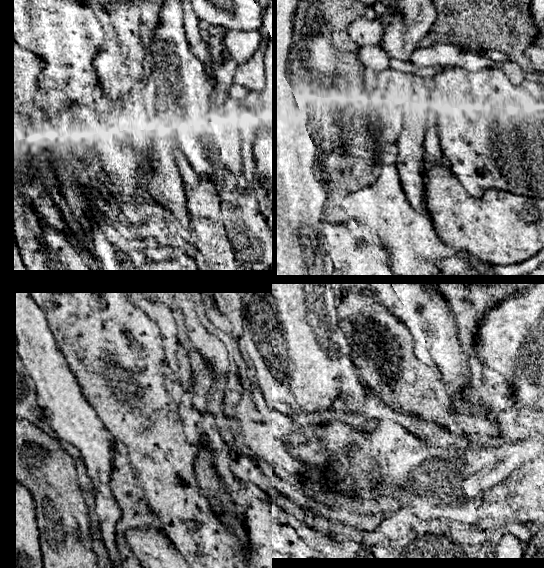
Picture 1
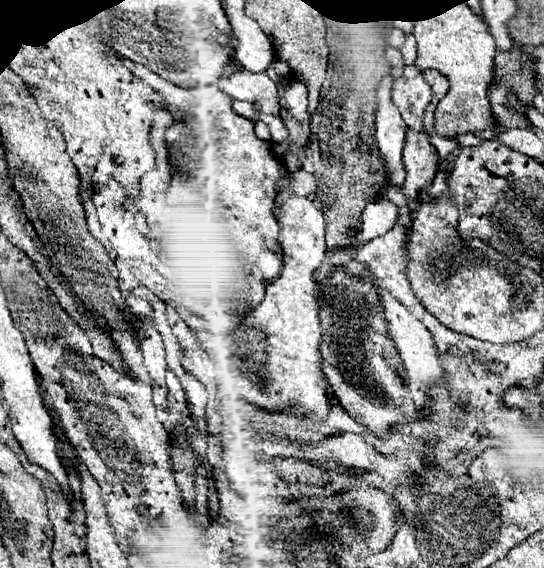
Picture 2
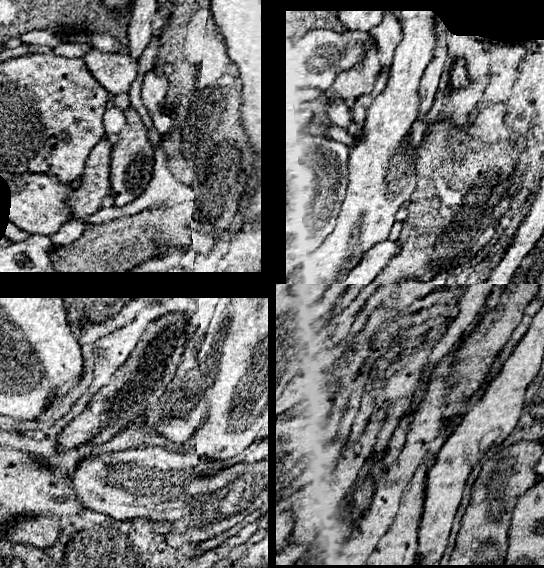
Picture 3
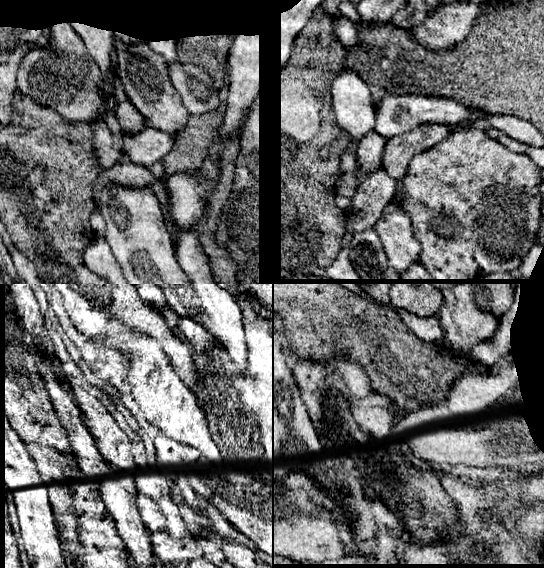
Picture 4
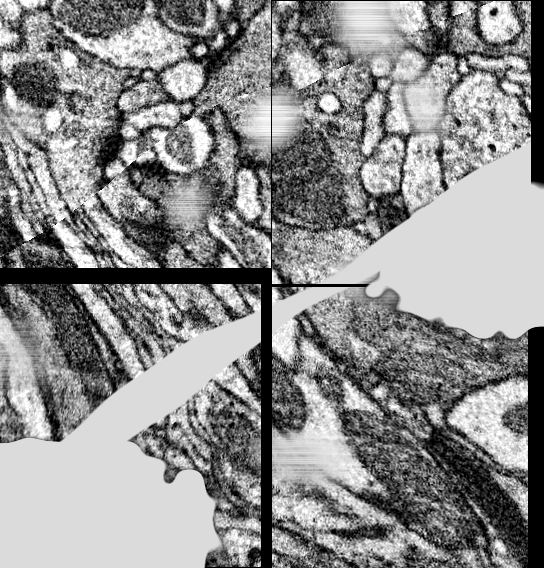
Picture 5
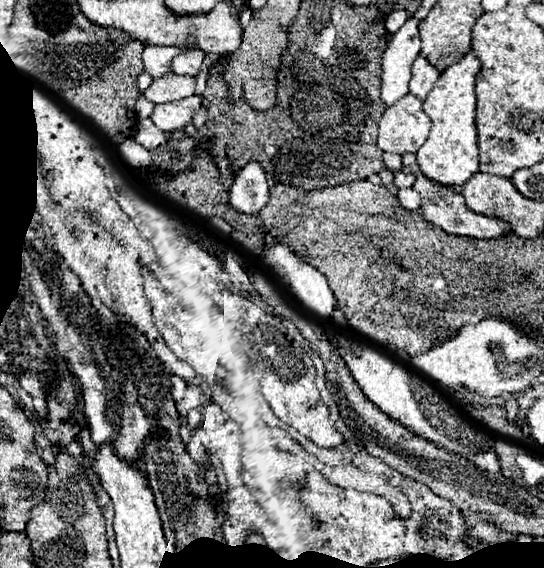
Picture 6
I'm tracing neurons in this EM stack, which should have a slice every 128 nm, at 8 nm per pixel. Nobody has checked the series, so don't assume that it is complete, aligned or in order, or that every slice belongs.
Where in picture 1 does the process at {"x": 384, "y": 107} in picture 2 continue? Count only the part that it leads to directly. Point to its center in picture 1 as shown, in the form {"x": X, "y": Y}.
{"x": 375, "y": 57}

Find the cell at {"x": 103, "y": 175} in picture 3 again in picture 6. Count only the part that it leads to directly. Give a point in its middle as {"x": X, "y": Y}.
{"x": 486, "y": 194}

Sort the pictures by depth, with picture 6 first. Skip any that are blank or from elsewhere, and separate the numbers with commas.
6, 5, 4, 3, 1, 2

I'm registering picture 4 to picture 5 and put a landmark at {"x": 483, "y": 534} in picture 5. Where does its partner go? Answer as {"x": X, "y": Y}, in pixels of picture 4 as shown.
{"x": 396, "y": 546}

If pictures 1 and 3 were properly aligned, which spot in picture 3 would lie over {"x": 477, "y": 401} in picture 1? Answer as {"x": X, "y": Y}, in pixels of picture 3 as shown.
{"x": 57, "y": 402}

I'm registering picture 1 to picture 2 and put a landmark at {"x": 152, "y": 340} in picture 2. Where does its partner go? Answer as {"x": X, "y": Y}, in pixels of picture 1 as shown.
{"x": 171, "y": 301}

